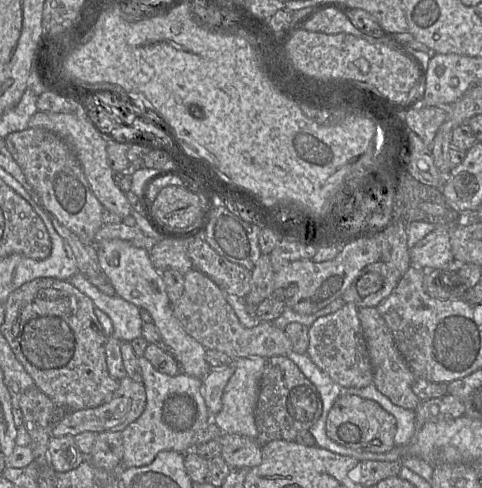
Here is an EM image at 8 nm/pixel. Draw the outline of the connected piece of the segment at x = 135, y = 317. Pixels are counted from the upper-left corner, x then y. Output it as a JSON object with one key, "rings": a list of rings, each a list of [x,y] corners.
{"rings":[[[81,272],[73,275],[69,282],[90,297],[94,305],[110,317],[115,338],[131,342],[135,338],[142,337],[143,321],[140,308],[118,295],[104,294]]]}

